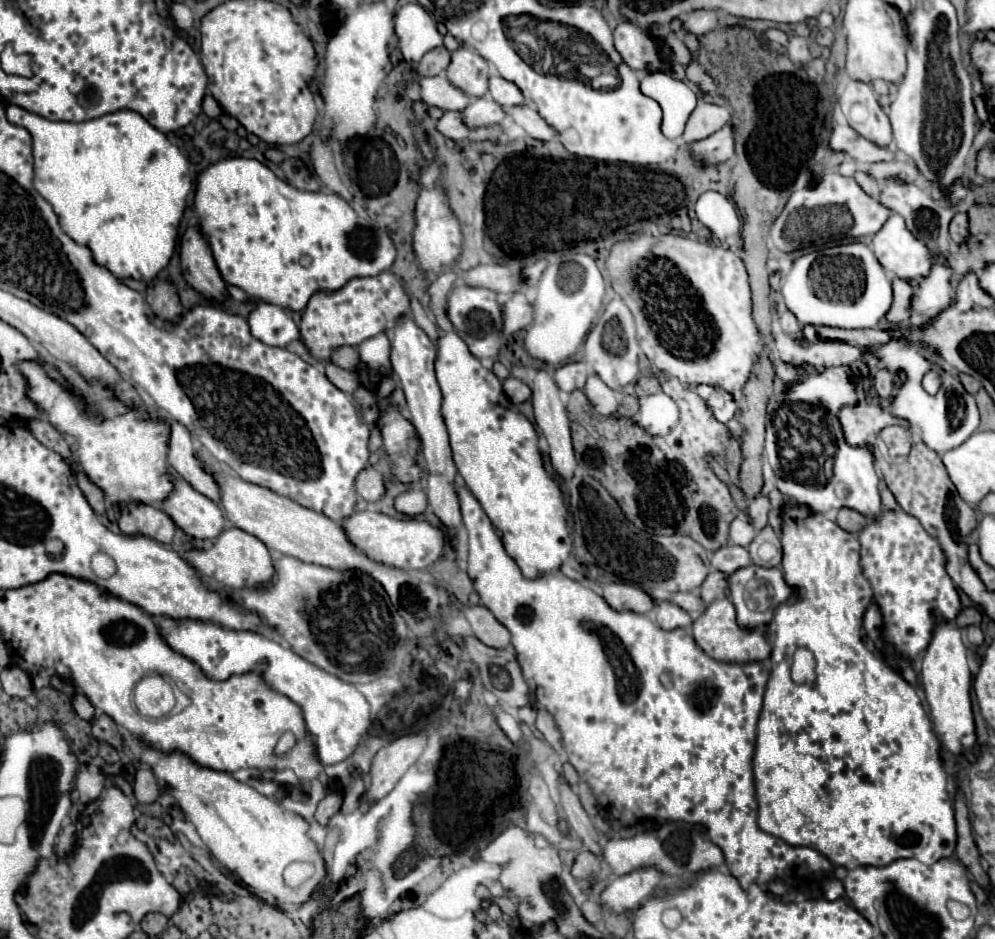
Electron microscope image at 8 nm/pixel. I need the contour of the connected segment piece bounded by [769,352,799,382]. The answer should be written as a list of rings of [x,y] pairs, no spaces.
[[[769,352],[769,358],[771,358],[773,366],[775,366],[775,374],[777,374],[777,378],[779,378],[779,380],[783,380],[783,382],[793,382],[793,380],[797,380],[797,378],[799,378],[797,370],[793,370],[791,366],[785,366],[785,364],[783,364],[781,360],[777,360],[771,352]]]

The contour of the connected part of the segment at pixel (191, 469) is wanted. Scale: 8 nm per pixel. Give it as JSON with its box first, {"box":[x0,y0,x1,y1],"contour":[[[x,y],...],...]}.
{"box":[165,418,219,502],"contour":[[[165,418],[165,422],[169,424],[169,450],[167,450],[167,464],[181,474],[181,478],[185,478],[197,492],[205,494],[207,498],[211,498],[213,502],[217,502],[219,494],[217,494],[217,482],[213,482],[213,476],[201,466],[201,462],[197,462],[197,458],[193,458],[193,440],[189,430],[185,430],[185,426],[181,426],[175,420]]]}

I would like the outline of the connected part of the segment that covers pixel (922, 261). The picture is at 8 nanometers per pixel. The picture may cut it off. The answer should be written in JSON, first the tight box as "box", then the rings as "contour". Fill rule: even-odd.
{"box":[871,214,933,280],"contour":[[[899,214],[887,218],[883,228],[873,236],[871,248],[879,264],[903,280],[919,280],[929,274],[933,256],[923,242],[917,242],[917,238],[905,230],[905,220]]]}

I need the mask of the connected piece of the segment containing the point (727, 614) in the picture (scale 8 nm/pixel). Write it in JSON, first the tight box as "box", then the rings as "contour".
{"box":[693,598,771,662],"contour":[[[729,598],[715,600],[703,610],[703,614],[693,622],[693,638],[705,654],[709,654],[711,658],[721,660],[721,662],[759,662],[759,660],[769,658],[769,654],[771,654],[767,640],[763,638],[763,634],[757,628],[745,630],[745,628],[737,626],[735,606],[731,604]]]}

